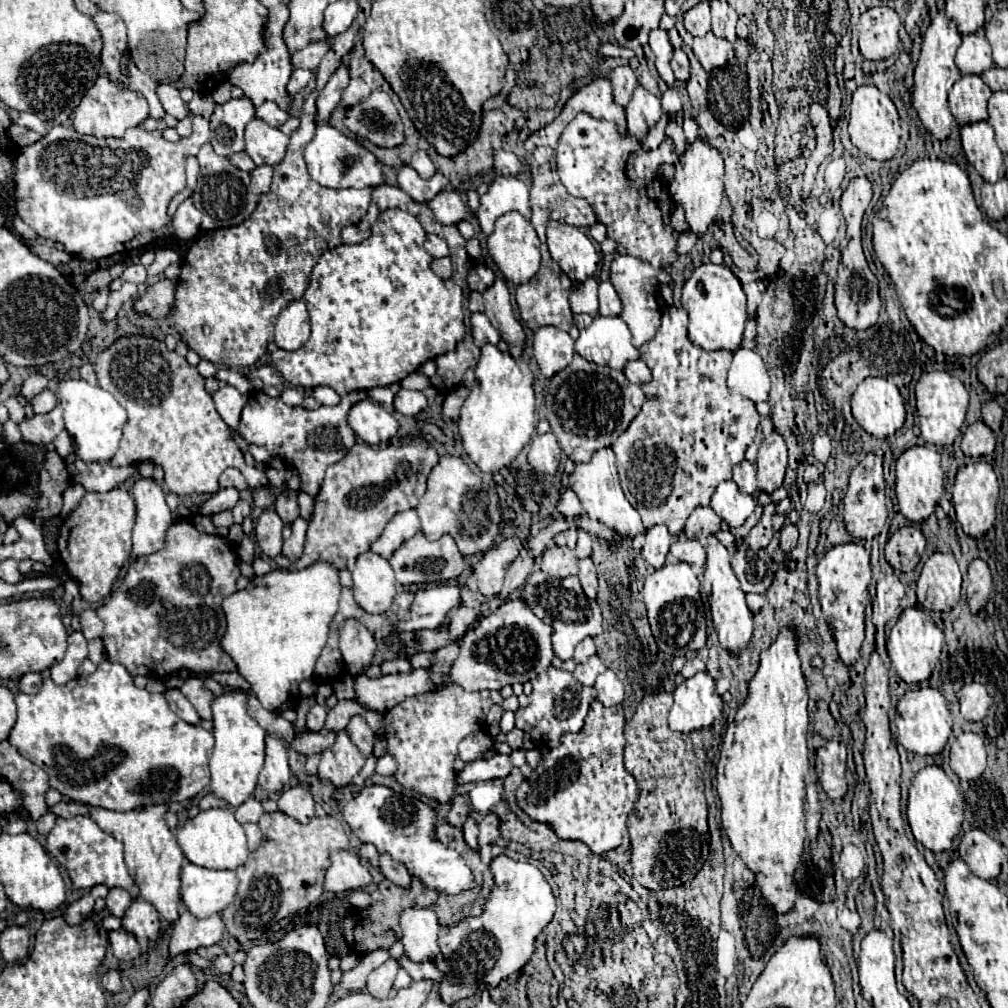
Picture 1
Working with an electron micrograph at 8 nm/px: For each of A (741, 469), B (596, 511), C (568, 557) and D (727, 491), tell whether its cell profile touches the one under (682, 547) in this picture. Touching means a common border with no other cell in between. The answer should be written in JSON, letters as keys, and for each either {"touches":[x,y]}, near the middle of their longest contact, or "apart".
{"A":"apart","B":"apart","C":"apart","D":"apart"}

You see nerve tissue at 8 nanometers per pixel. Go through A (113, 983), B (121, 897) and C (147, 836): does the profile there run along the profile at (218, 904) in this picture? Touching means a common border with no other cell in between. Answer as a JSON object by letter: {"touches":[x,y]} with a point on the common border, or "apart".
{"A":"apart","B":"apart","C":{"touches":[180,882]}}

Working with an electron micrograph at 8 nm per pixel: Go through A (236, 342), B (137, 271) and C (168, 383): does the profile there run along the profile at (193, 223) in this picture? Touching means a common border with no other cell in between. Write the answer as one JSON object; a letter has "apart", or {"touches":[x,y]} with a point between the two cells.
{"A":{"touches":[195,237]},"B":"apart","C":"apart"}

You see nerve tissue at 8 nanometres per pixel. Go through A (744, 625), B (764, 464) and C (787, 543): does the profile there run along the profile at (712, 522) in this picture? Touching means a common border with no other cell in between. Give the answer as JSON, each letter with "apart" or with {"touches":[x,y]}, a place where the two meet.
{"A":{"touches":[707,539]},"B":"apart","C":"apart"}

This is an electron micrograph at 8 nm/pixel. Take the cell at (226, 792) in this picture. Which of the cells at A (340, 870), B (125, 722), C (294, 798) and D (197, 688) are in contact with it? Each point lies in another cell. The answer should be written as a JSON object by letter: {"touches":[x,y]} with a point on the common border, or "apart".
{"A":"apart","B":{"touches":[209,760]},"C":"apart","D":{"touches":[210,707]}}

